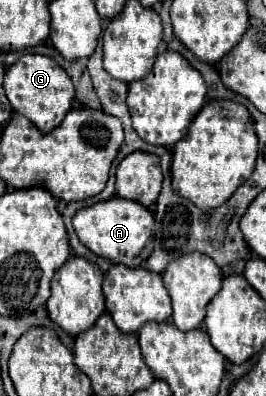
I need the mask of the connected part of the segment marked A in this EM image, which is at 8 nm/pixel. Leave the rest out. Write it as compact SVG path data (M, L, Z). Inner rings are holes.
M113 197L109 201L101 201L93 207L85 207L75 213L73 227L79 241L91 249L95 255L105 257L113 263L123 263L127 267L141 267L151 253L151 239L153 239L153 215L149 209L135 201L127 201L121 197Z

